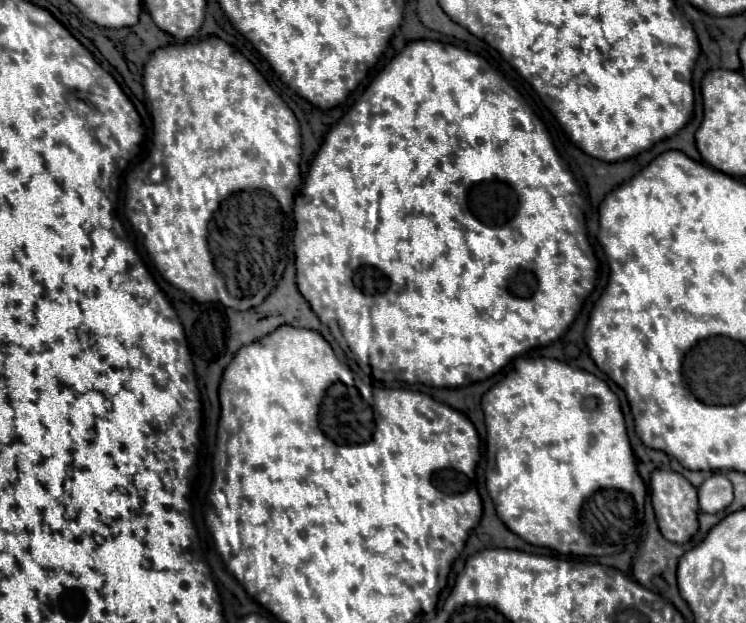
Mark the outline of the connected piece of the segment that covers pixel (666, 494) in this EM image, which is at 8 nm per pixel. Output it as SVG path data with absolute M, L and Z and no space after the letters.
M654 470L650 476L650 490L652 490L652 506L656 512L656 520L658 520L662 536L670 542L676 542L676 544L688 542L698 530L696 488L678 472Z

